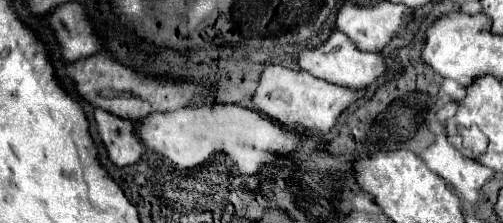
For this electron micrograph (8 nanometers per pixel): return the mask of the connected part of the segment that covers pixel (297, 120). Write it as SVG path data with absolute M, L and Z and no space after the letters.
M268 66L258 78L258 86L252 96L252 104L260 114L272 116L272 118L280 120L282 124L288 124L288 126L302 124L308 130L326 134L336 124L336 118L346 108L350 108L358 96L360 96L358 90L348 90L348 88L324 82L306 72L288 70L282 66Z

